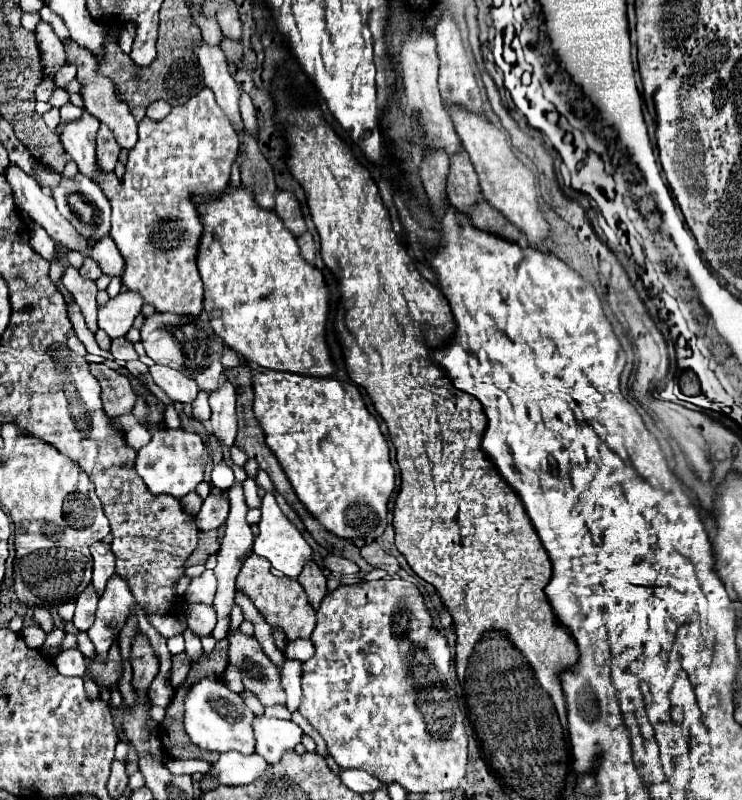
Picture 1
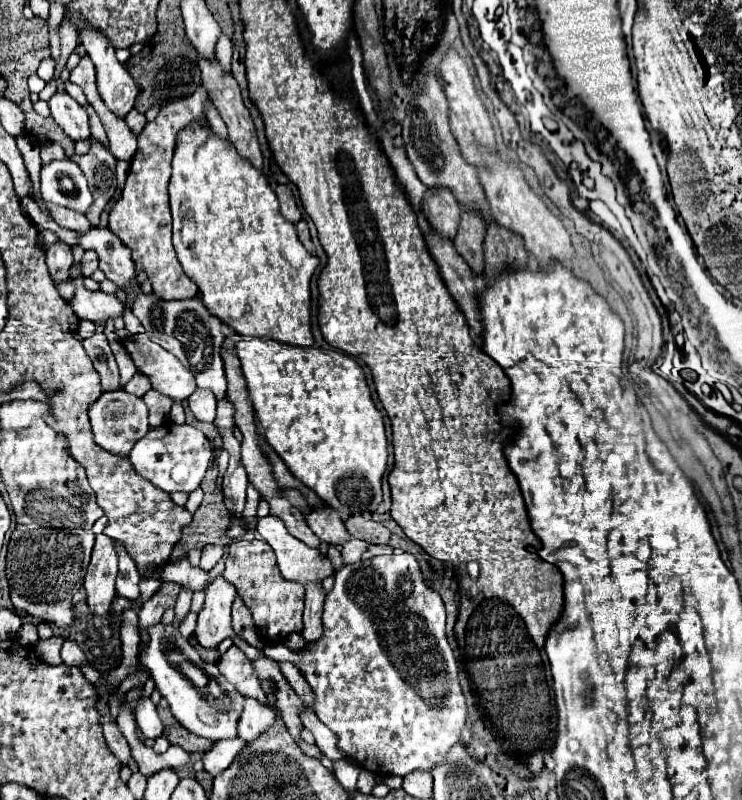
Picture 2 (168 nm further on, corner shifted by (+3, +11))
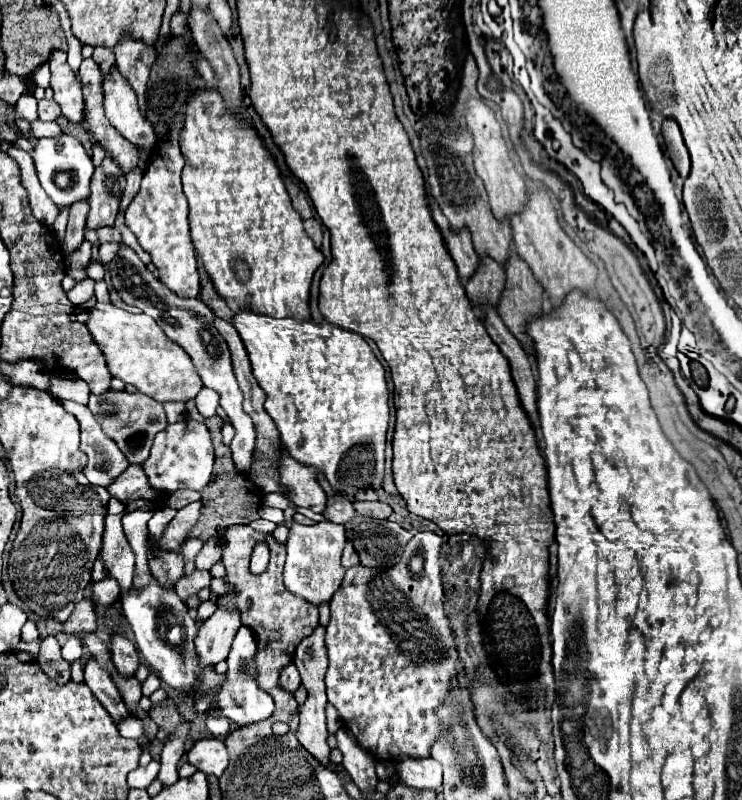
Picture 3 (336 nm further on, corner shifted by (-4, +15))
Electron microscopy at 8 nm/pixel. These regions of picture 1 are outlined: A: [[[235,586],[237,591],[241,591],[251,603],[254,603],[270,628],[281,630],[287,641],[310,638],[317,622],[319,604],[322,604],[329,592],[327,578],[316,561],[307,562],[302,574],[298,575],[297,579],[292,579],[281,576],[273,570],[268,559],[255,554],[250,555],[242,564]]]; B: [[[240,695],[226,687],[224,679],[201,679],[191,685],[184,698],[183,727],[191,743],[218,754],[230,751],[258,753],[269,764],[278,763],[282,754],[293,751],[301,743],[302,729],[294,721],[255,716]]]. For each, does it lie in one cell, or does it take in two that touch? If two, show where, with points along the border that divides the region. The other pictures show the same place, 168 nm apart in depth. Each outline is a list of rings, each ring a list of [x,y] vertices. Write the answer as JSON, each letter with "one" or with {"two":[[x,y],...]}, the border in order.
{"A":{"two":[[297,579],[309,604],[316,610]]},"B":{"two":[[255,716],[251,721],[255,751]]}}

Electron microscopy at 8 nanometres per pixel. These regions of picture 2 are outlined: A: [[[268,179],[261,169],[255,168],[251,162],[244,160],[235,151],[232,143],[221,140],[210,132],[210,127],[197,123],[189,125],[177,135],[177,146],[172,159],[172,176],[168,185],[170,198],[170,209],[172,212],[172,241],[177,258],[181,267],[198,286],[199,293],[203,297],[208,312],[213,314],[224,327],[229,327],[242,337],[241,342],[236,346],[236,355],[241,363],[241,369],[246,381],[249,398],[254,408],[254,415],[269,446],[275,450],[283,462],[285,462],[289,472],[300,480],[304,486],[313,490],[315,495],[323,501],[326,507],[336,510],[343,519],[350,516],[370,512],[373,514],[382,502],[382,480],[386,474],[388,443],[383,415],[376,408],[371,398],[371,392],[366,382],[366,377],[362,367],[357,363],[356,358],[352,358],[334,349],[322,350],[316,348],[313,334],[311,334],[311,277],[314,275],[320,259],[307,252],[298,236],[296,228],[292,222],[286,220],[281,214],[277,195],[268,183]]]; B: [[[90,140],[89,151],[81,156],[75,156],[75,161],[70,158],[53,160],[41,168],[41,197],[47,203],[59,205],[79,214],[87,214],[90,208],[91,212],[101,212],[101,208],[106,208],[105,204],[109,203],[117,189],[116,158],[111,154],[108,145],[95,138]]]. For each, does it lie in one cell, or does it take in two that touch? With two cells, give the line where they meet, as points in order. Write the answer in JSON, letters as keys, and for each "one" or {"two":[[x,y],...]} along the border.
{"A":{"two":[[242,337],[266,337],[298,347],[313,347]]},"B":{"two":[[75,161],[84,175],[92,194],[93,203],[91,207]]}}

